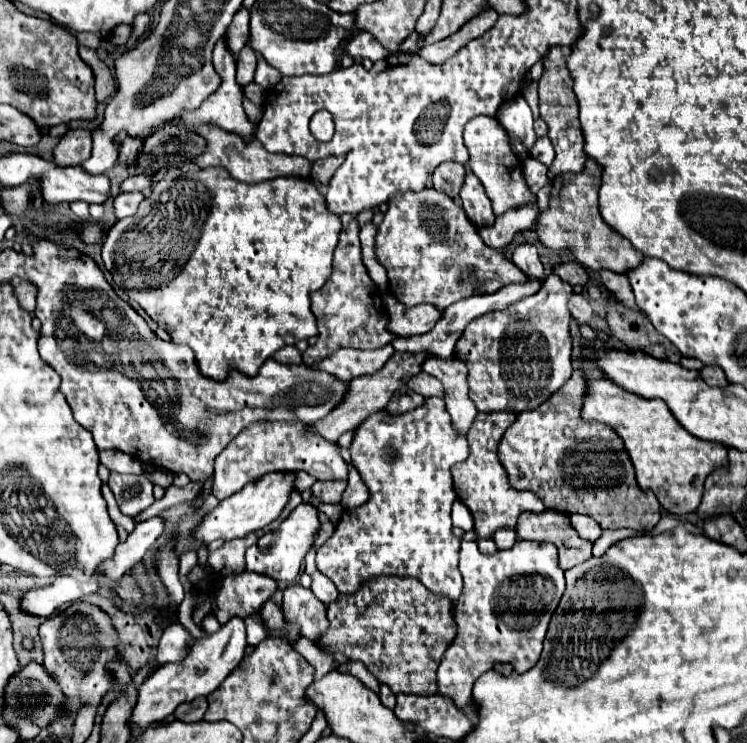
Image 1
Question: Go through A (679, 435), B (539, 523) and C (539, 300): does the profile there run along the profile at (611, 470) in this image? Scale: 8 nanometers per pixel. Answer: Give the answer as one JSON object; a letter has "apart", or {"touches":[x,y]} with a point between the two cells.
{"A":{"touches":[622,442]},"B":{"touches":[559,511]},"C":{"touches":[549,396]}}

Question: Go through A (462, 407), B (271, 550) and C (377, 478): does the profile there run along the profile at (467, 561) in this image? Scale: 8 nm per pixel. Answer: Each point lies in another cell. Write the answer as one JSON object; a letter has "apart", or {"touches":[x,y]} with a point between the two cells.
{"A":"apart","B":"apart","C":{"touches":[459,570]}}

